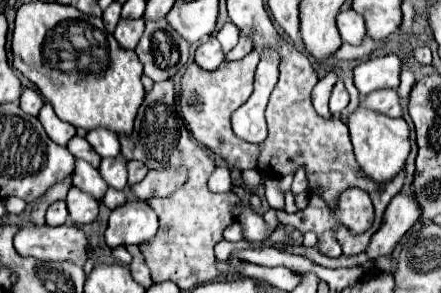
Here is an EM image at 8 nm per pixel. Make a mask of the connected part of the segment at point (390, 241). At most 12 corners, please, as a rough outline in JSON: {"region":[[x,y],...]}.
{"region":[[412,190],[392,198],[366,256],[390,256],[420,216]]}

